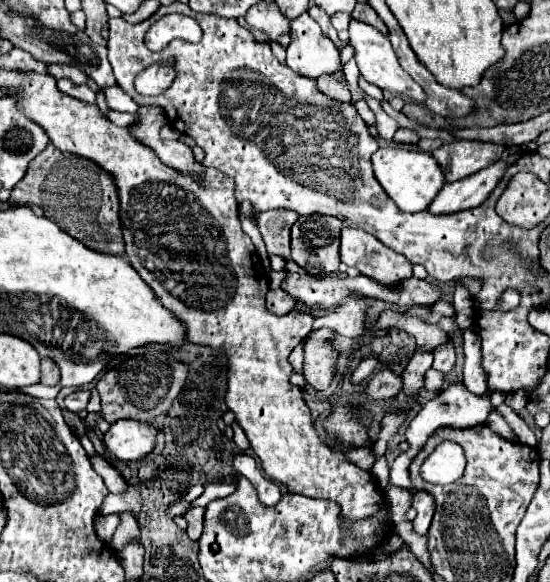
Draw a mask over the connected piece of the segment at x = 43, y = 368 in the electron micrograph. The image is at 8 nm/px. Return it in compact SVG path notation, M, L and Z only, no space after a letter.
M50 358L40 360L40 384L56 386L60 382L60 368Z

